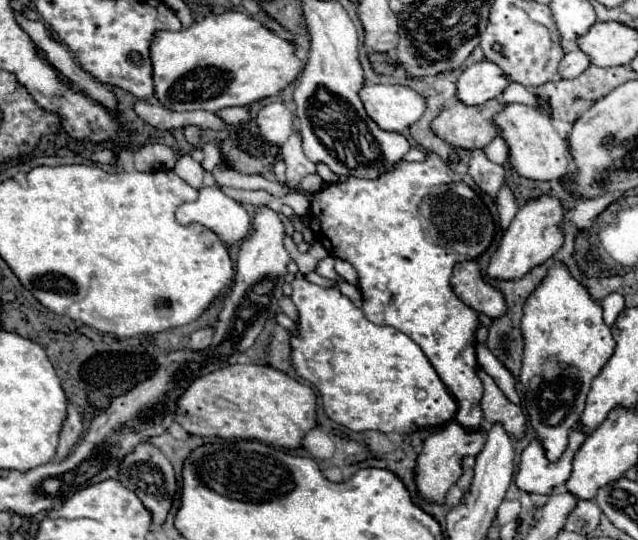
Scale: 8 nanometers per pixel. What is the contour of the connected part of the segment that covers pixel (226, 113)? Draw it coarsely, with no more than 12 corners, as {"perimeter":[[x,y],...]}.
{"perimeter":[[241,106],[215,112],[227,124],[249,120],[251,114]]}

